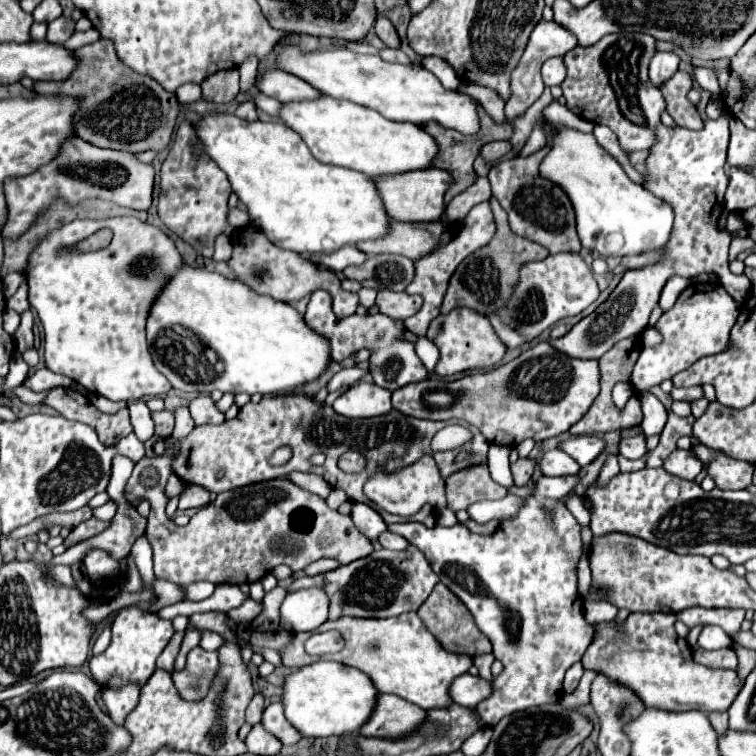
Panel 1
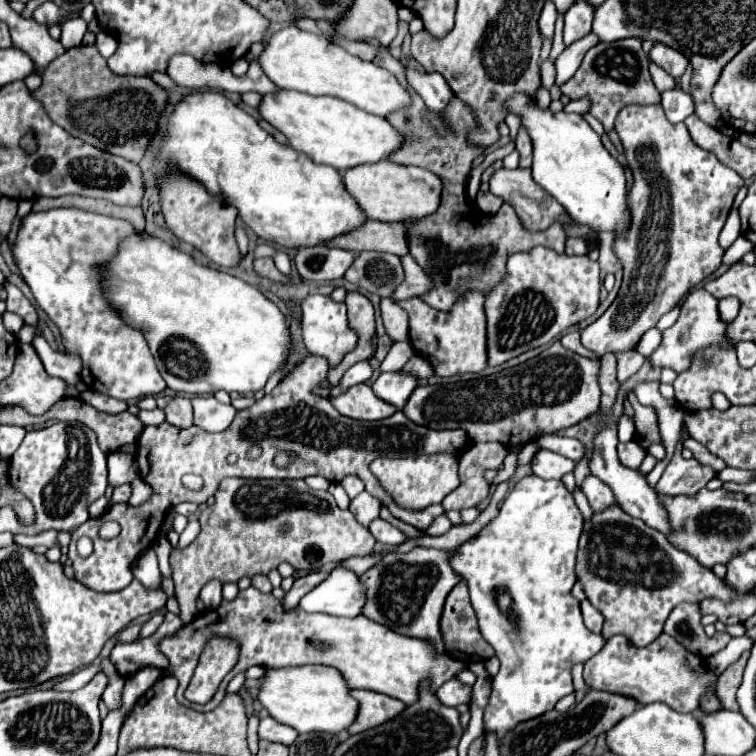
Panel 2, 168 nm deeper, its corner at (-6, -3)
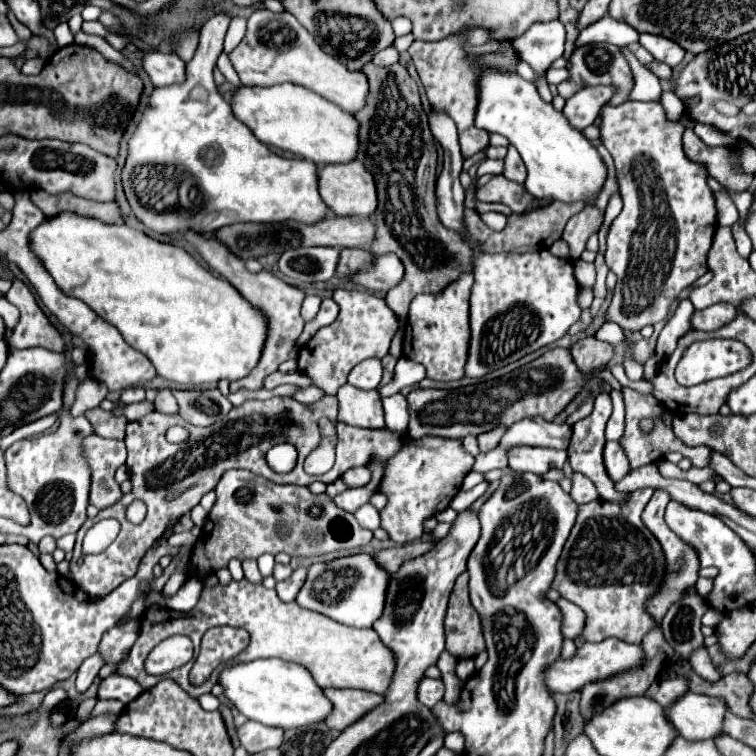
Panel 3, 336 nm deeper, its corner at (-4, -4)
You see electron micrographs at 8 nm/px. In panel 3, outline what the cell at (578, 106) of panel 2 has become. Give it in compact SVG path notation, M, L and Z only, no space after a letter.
M586 87L566 101L564 115L568 117L572 127L582 131L584 127L594 123L602 105L608 103L612 95L614 95L612 87Z

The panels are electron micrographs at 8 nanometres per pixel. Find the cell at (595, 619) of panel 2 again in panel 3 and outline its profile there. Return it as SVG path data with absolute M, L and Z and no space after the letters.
M558 599L556 605L560 607L562 615L564 615L564 625L562 625L562 633L572 639L576 635L582 633L584 629L584 623L586 623L586 615L584 611L580 611L580 607L576 607L572 601L568 599Z

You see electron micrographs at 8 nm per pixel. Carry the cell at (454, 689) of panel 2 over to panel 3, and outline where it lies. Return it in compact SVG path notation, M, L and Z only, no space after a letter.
M424 677L418 685L418 699L426 707L434 707L438 701L444 699L444 683L440 679Z

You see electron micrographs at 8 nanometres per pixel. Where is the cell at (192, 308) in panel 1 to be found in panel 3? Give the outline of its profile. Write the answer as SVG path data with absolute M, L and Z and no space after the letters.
M68 211L36 227L30 241L34 253L42 259L58 287L82 299L102 319L112 323L128 345L142 351L152 361L162 379L182 387L198 387L200 383L212 385L222 379L232 383L246 377L260 361L260 351L268 337L268 319L264 319L264 313L252 307L228 281L204 269L184 249L160 243L128 225L106 225L98 219Z

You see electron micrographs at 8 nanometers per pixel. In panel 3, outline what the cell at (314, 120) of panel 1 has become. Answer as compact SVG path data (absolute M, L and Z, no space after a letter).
M300 85L242 87L234 93L232 111L262 143L310 159L320 167L328 163L350 163L360 151L360 123L356 123L356 117Z

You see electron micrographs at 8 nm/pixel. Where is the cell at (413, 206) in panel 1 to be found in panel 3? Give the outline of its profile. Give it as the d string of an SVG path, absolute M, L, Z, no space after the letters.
M358 161L322 167L318 171L318 183L320 183L320 197L332 209L334 215L372 217L376 213L376 207L378 207L376 183L372 179L372 173L364 165L360 165Z

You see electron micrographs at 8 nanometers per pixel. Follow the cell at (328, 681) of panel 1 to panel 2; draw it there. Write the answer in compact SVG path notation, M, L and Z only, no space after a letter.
M306 664L306 666L286 666L286 668L266 668L264 680L258 688L258 702L268 710L268 714L276 722L286 724L300 734L314 730L338 734L340 730L346 730L350 722L354 722L354 714L358 712L358 702L354 702L354 698L350 698L348 692L350 688L346 686L346 682L342 682L342 674L338 674L338 670L332 670L330 666Z

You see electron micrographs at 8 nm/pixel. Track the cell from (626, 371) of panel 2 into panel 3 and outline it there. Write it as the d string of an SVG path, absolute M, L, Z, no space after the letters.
M592 335L570 345L570 353L580 371L592 371L598 365L606 365L614 357L614 345L598 341Z

